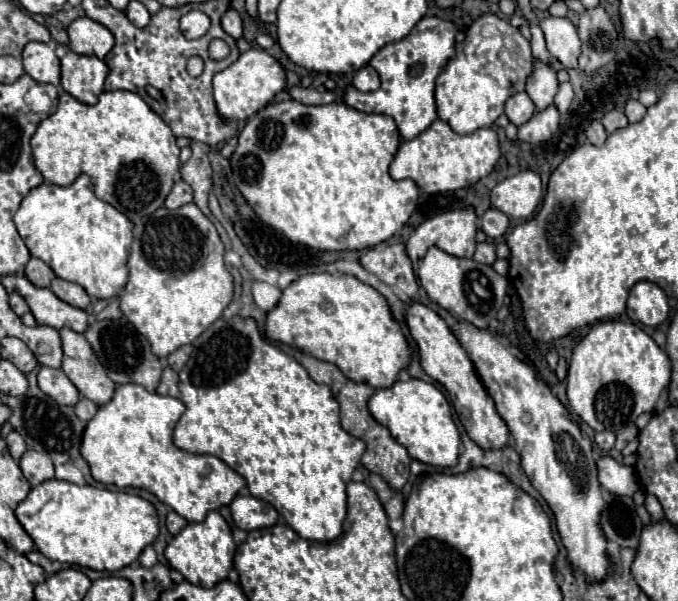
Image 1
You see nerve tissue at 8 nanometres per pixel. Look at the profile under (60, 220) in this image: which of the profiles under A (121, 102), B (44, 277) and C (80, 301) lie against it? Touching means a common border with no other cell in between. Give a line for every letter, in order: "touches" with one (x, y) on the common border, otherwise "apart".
A: touches (94, 193)
B: touches (46, 264)
C: touches (78, 285)

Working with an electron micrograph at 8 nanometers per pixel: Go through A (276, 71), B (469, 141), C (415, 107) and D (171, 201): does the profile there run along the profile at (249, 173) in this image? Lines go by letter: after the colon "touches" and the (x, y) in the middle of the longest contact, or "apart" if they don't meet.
A: touches (259, 109)
B: touches (401, 179)
C: touches (375, 113)
D: apart

